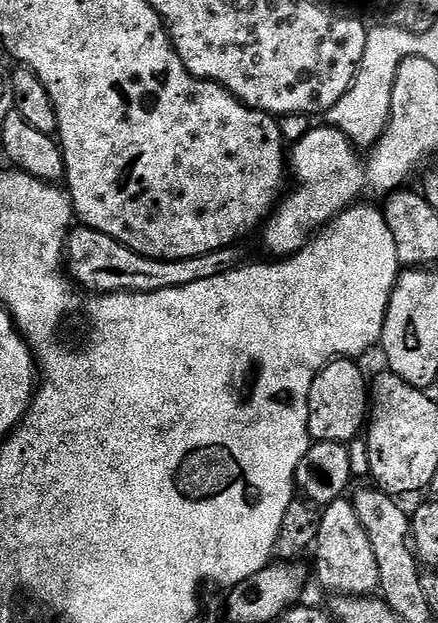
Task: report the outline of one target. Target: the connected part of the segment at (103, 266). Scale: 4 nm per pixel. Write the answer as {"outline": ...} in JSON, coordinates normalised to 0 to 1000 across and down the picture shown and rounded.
{"outline":[[[187,361],[164,363],[148,398],[148,429],[160,446],[183,462],[201,461],[208,470],[247,467],[311,467],[358,470],[368,464],[404,464],[413,457],[441,457],[441,451],[468,451],[548,427],[543,395],[507,396],[500,403],[468,406],[459,413],[420,416],[352,416],[322,406],[304,406],[276,387],[258,387],[249,374],[203,368]]]}

